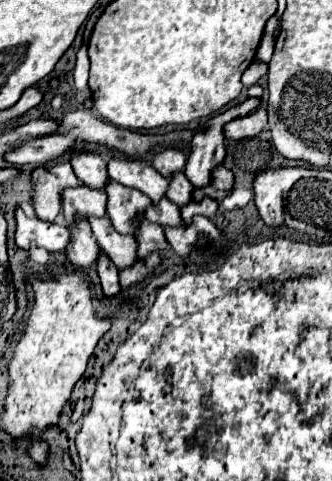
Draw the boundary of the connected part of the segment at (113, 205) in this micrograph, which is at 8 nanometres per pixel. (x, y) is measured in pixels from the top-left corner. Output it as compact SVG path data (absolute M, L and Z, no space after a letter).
M114 180L108 182L106 194L108 194L108 216L112 220L112 226L120 234L134 236L136 224L140 224L150 204L148 196L144 196L138 190L126 188Z

